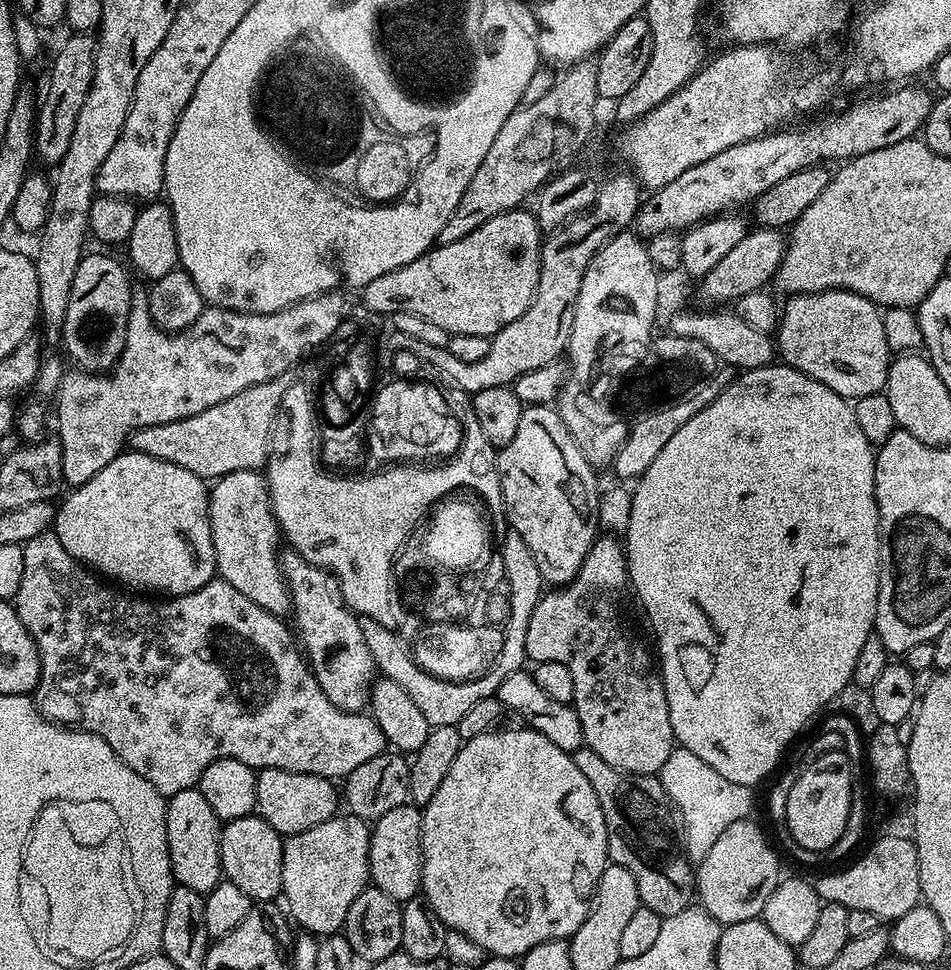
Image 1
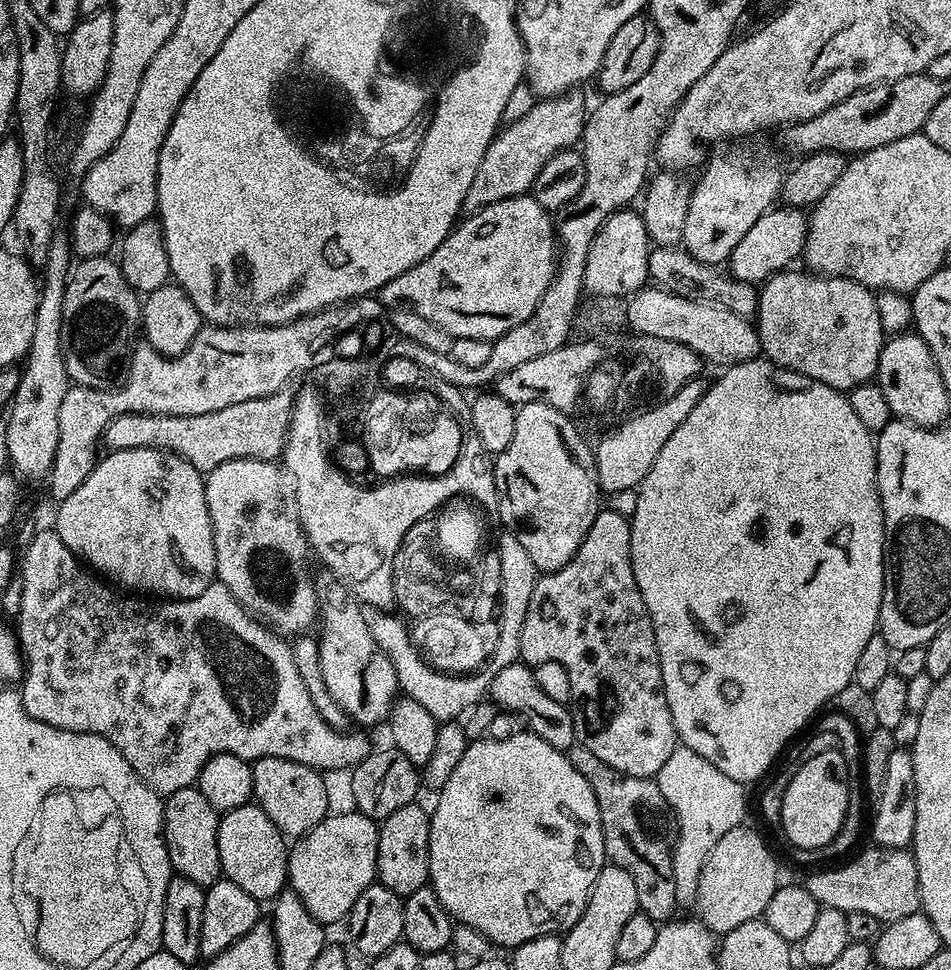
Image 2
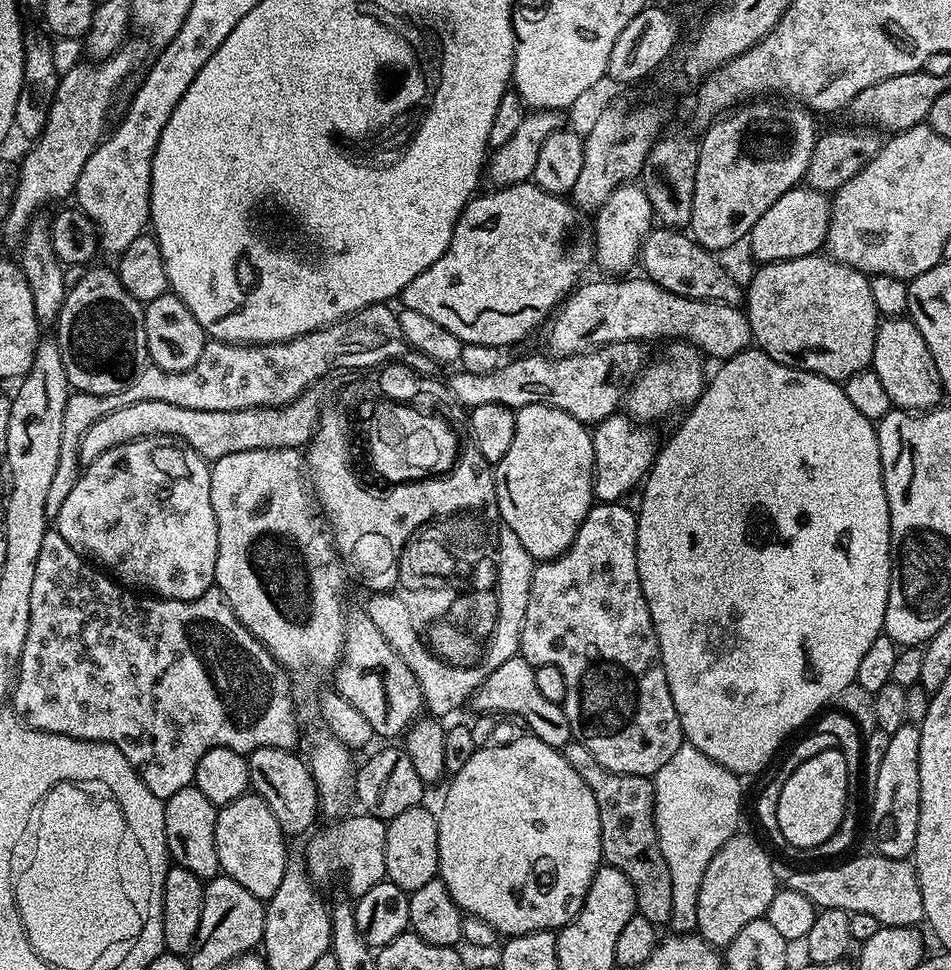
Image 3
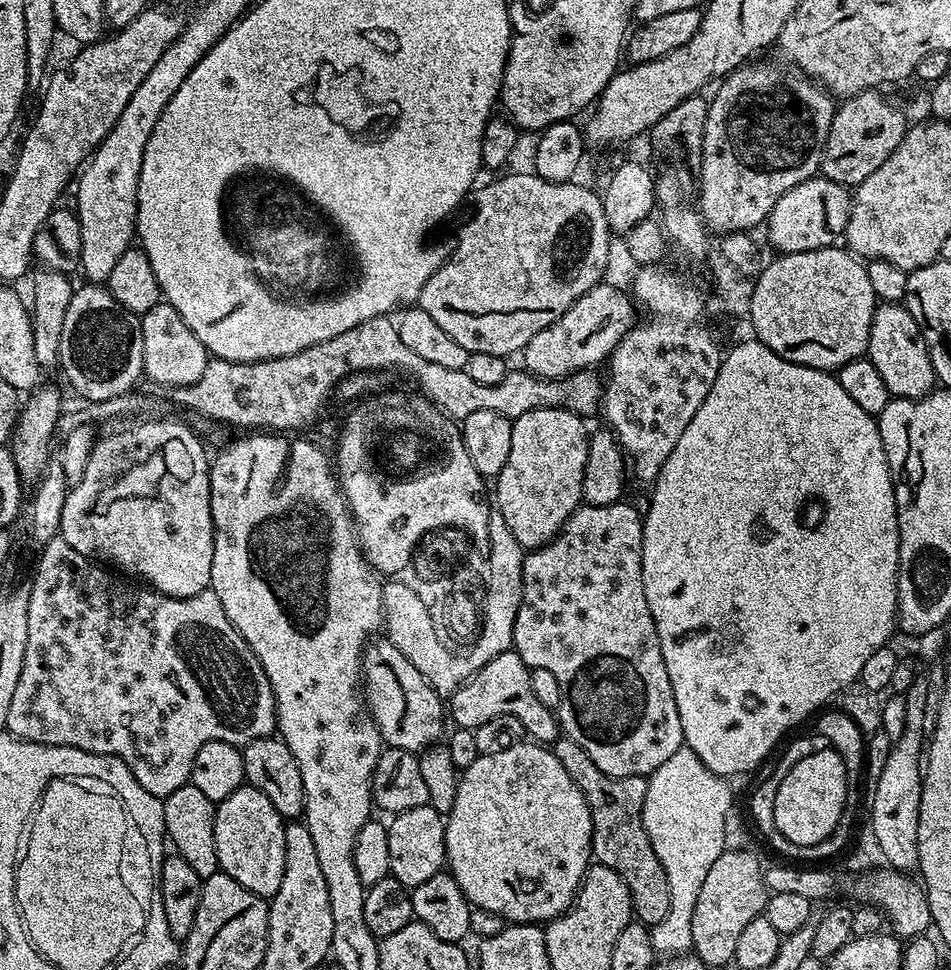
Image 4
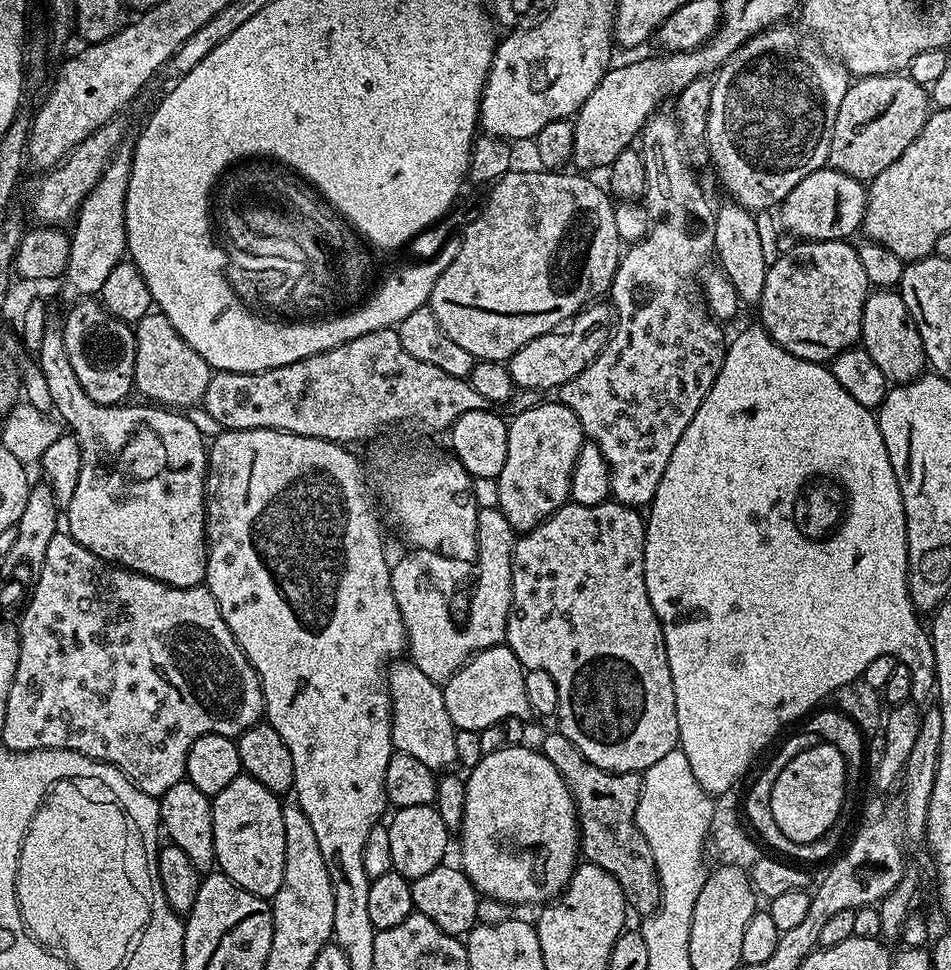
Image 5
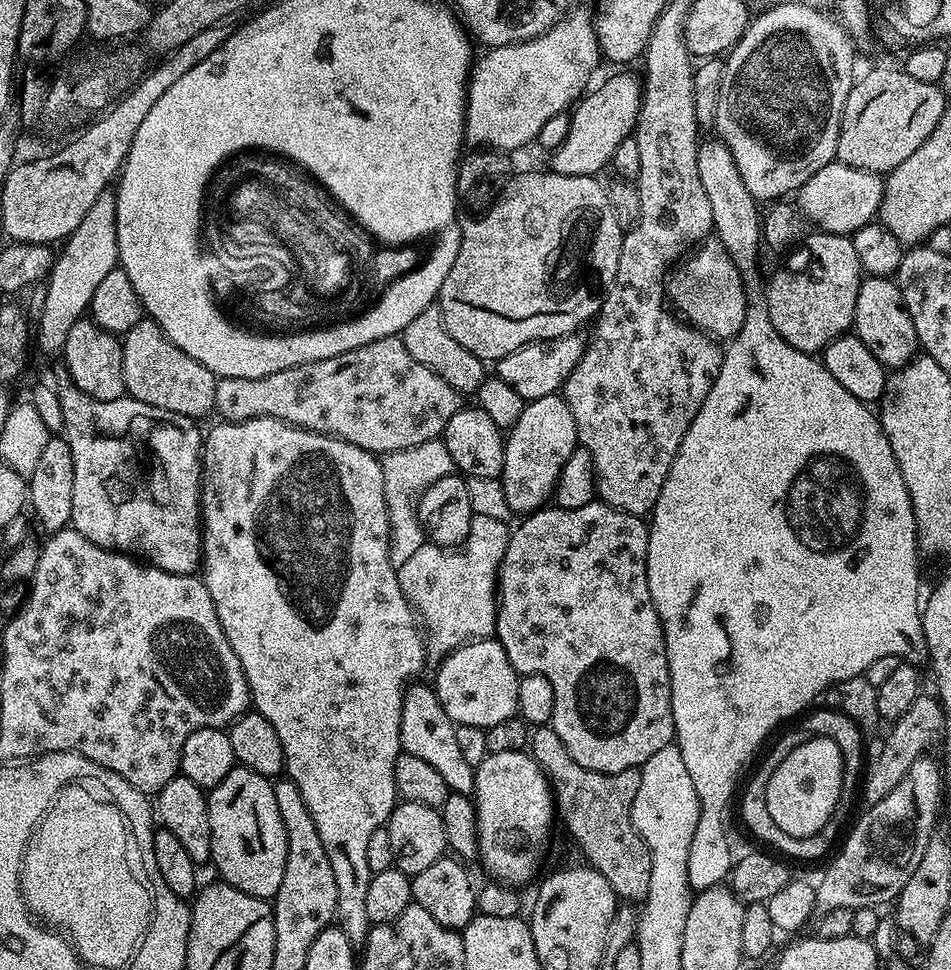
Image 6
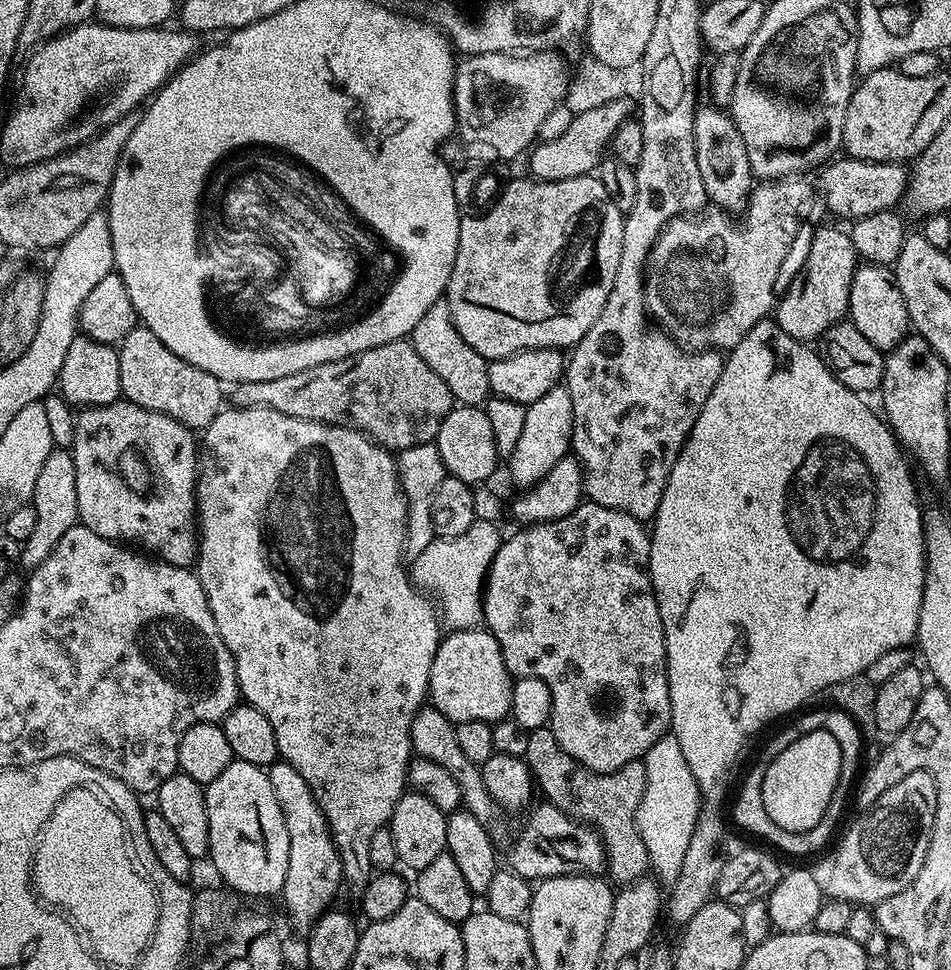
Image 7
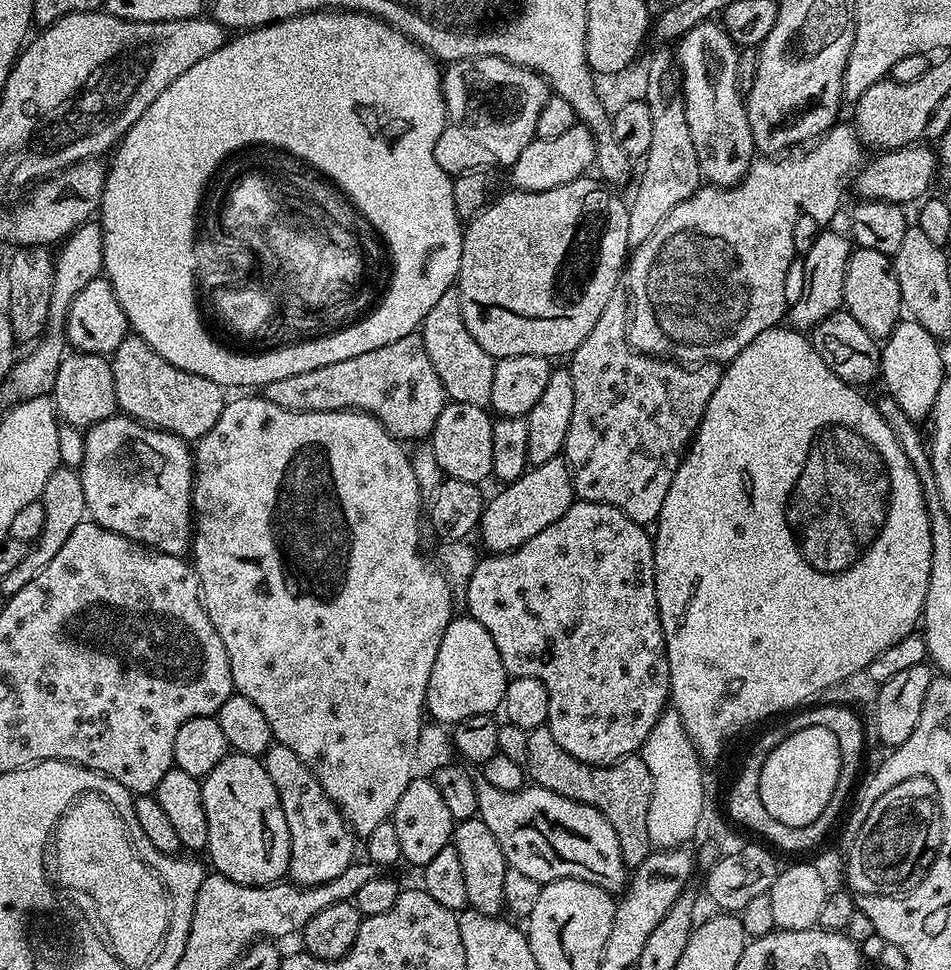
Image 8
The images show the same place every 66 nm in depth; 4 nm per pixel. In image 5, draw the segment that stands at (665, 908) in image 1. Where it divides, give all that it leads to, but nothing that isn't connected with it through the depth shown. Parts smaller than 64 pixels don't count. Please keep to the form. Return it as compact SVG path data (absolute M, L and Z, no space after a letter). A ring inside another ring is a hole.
M552 730L544 736L544 741L538 744L539 751L544 753L546 758L550 758L550 762L554 762L554 770L558 770L558 774L562 774L562 778L566 782L566 786L570 790L570 794L576 799L576 818L580 822L580 851L583 859L594 866L602 866L602 870L606 870L606 874L610 874L614 878L614 882L618 882L618 886L622 886L622 894L624 901L627 902L629 909L633 913L637 912L637 917L643 918L651 914L660 904L660 883L658 882L658 870L654 866L654 854L650 854L650 846L648 839L641 834L636 825L636 807L638 806L638 798L642 790L642 776L639 772L604 772L598 766L594 766L584 758L584 755L578 750L578 746L574 746L574 742L570 742L570 738L566 738L566 734L562 734L559 730Z

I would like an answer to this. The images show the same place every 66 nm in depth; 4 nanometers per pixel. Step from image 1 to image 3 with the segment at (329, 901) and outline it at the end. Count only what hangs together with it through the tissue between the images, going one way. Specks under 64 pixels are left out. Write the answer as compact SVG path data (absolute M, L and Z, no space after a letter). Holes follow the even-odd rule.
M359 814L345 815L337 819L325 832L320 832L308 844L308 852L303 853L304 863L308 865L308 874L313 881L332 880L341 876L352 898L358 898L370 890L379 880L385 879L386 870L386 830L385 821L377 816Z

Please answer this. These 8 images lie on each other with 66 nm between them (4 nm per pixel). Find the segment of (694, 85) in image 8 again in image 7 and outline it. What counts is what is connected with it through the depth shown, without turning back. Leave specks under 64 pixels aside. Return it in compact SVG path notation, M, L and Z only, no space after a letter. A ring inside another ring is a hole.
M700 106L696 109L694 146L698 170L702 173L702 186L706 186L709 201L717 209L729 214L740 214L748 206L754 177L750 160L746 158L746 146L742 146L742 134L738 134L738 126L734 126L731 115L723 107L720 108Z

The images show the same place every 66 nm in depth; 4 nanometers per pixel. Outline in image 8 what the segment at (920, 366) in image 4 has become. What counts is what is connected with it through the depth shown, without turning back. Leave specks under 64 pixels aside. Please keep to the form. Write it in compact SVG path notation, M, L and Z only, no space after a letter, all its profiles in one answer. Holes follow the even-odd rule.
M857 247L853 251L846 266L843 307L858 321L858 326L862 326L862 330L866 330L866 334L873 336L877 342L888 339L894 326L900 323L904 308L892 257L869 248Z

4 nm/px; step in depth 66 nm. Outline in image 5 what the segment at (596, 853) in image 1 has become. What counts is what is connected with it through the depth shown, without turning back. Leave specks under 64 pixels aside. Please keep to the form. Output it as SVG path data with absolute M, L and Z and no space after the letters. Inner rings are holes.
M509 746L506 750L494 750L494 754L484 754L478 762L467 773L464 789L466 790L466 810L464 811L464 826L459 829L460 836L460 860L459 867L464 869L465 874L470 878L470 882L475 886L477 893L481 897L489 896L495 900L501 900L509 906L516 904L536 904L543 905L545 902L551 902L556 899L558 893L567 884L572 873L578 867L578 857L580 851L580 822L576 818L576 799L570 794L562 774L554 770L554 762L546 758L544 753L532 748L516 748L520 746Z

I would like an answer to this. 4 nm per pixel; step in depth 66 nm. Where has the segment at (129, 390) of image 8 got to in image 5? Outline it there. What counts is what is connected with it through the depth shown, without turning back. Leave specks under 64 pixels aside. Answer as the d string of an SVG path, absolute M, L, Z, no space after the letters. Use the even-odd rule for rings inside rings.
M153 310L145 314L134 325L136 334L136 365L132 382L137 393L141 392L143 399L167 406L172 410L188 410L191 404L199 405L206 394L206 386L210 386L210 378L214 369L208 365L206 358L198 354L170 326L164 313Z

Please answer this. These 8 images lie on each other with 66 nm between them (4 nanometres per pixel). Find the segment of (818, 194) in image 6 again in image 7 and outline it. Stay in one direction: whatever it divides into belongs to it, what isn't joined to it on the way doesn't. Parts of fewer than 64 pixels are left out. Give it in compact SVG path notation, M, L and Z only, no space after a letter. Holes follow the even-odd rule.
M833 159L819 173L824 204L834 215L845 216L848 222L861 220L870 214L895 209L896 202L898 204L903 201L910 179L909 169L904 164L875 164L869 160L840 159Z

